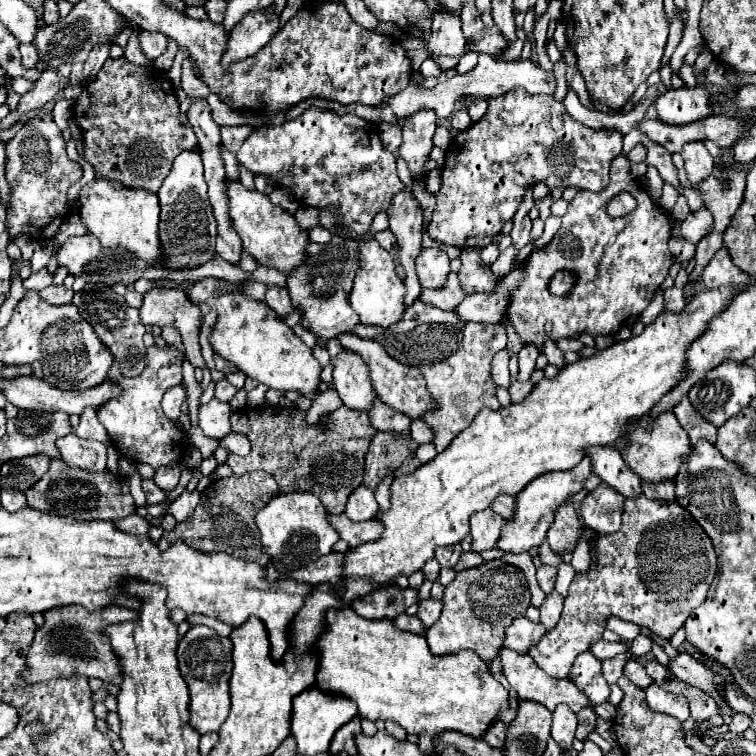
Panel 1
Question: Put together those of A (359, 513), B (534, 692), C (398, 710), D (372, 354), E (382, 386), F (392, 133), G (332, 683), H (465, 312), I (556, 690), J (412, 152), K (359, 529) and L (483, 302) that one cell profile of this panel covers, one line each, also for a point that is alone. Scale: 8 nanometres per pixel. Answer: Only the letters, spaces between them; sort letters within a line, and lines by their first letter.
A
B I
C G
D E
F
H L
J
K

